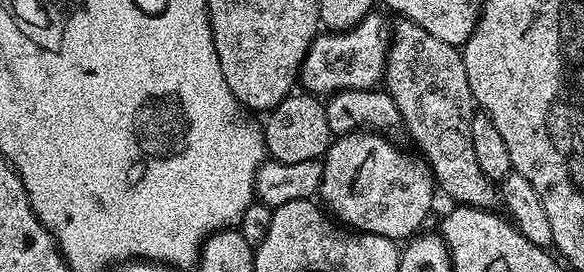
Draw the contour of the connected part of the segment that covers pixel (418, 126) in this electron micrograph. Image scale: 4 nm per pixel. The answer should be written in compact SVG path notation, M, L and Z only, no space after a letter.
M398 18L396 22L391 27L389 56L385 62L383 83L401 113L404 128L409 129L410 137L421 146L420 154L428 163L436 186L440 190L442 187L454 199L454 204L492 208L493 202L498 202L499 191L494 180L488 179L483 169L479 169L475 148L471 146L471 121L475 114L475 104L471 85L467 81L464 54L458 48L447 45L447 41L439 41L439 37L427 33L427 29L415 25L409 19Z

